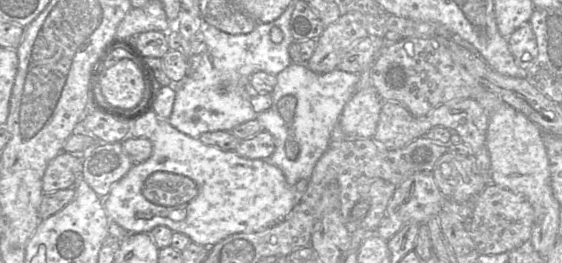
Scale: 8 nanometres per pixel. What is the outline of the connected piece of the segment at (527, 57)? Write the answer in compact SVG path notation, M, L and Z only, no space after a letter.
M523 23L507 40L517 66L529 70L538 56L537 41L530 23Z

